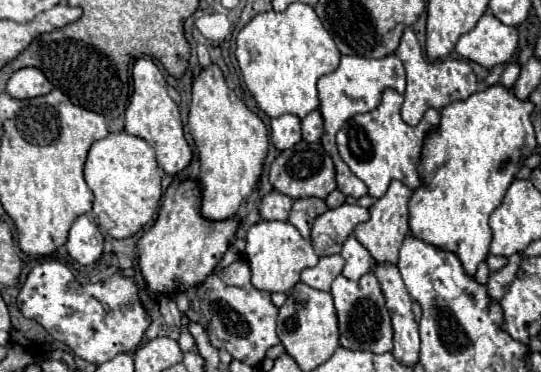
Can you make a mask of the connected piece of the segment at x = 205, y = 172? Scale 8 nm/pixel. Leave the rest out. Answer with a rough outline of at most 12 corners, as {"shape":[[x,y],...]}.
{"shape":[[216,64],[192,82],[202,216],[234,218],[260,182],[264,122]]}

